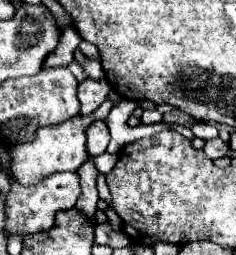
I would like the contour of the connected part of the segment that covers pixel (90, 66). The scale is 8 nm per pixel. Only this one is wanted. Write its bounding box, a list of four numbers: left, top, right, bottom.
[82,59,104,79]

